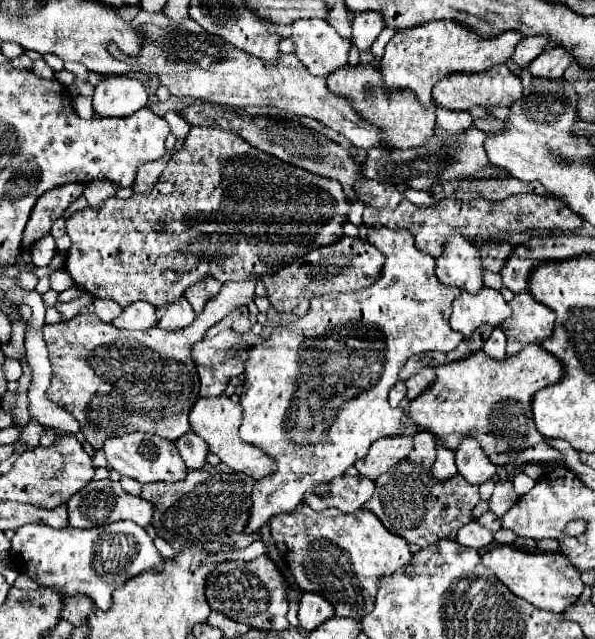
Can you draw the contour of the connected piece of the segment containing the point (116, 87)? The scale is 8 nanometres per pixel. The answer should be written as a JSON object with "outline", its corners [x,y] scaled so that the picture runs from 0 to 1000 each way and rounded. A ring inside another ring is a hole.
{"outline":[[[182,117],[155,149],[155,167],[171,183],[215,183],[245,167],[249,149],[239,127],[208,117]]]}

